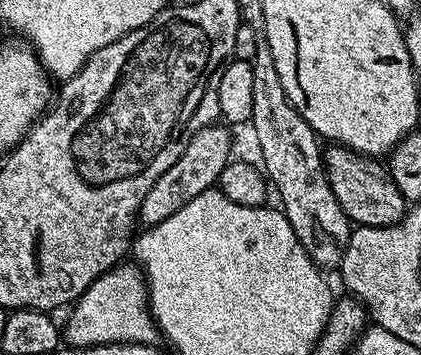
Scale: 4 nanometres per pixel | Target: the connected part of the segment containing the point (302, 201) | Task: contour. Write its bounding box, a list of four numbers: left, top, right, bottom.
[249,33,352,268]

